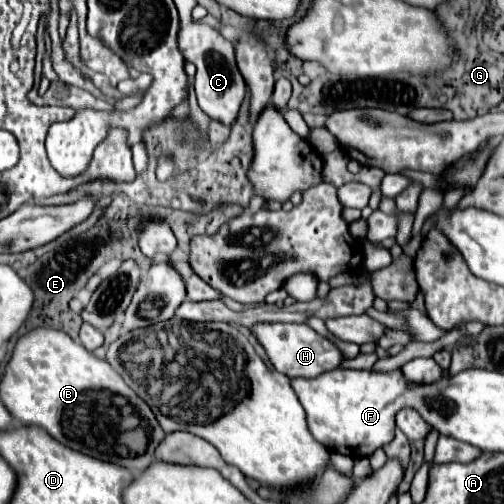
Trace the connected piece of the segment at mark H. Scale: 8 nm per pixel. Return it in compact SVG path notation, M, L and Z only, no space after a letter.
M255 323L251 327L255 339L263 345L269 361L273 363L275 371L287 377L317 377L325 371L333 371L341 363L341 351L325 337L315 333L309 325L297 323Z

